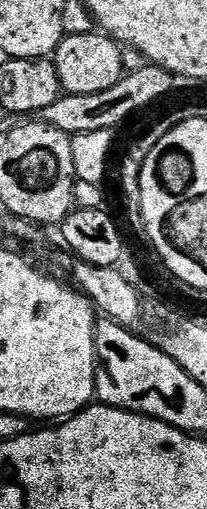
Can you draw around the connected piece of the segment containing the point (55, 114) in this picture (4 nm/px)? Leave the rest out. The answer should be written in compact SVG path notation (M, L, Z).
M150 65L138 72L122 75L120 81L111 85L111 89L103 89L103 93L62 94L61 98L55 101L55 105L47 105L47 109L40 111L39 119L40 122L51 125L70 137L95 133L99 129L113 131L124 119L131 118L136 111L141 111L144 107L151 106L156 99L171 94L176 83L179 83L178 76L172 75L166 67Z

